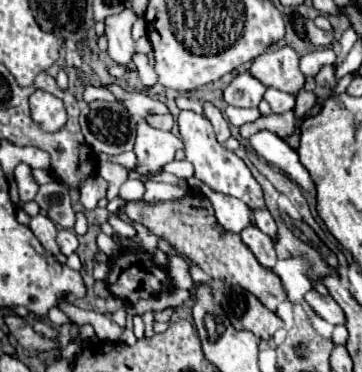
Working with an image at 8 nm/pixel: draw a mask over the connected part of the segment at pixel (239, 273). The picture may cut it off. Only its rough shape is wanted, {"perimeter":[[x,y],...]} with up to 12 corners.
{"perimeter":[[198,191],[130,201],[128,217],[270,311],[286,299]]}

